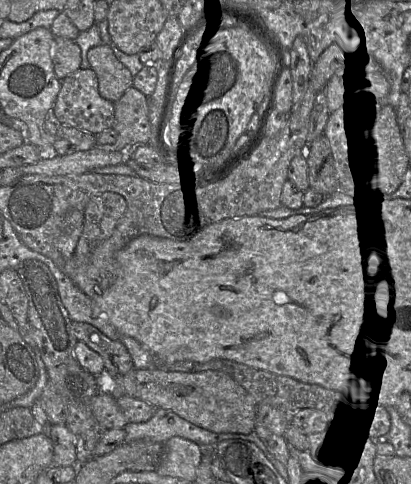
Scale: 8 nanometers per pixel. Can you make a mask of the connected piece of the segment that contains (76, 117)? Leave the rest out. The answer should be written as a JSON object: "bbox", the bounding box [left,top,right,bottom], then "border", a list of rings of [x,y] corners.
{"bbox":[52,68,114,135],"border":[[[80,68],[61,80],[61,87],[52,107],[52,113],[62,125],[72,126],[97,135],[103,130],[113,127],[114,103],[102,98],[99,94],[95,72],[91,68]]]}

